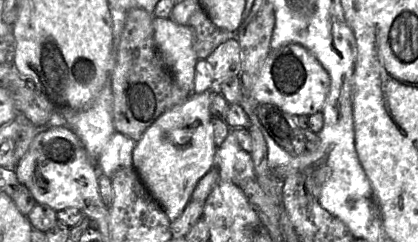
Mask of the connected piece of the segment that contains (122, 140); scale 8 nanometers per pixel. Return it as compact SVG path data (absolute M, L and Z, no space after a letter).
M116 131L96 161L99 173L111 179L118 169L133 166L132 152L135 145L133 139Z

